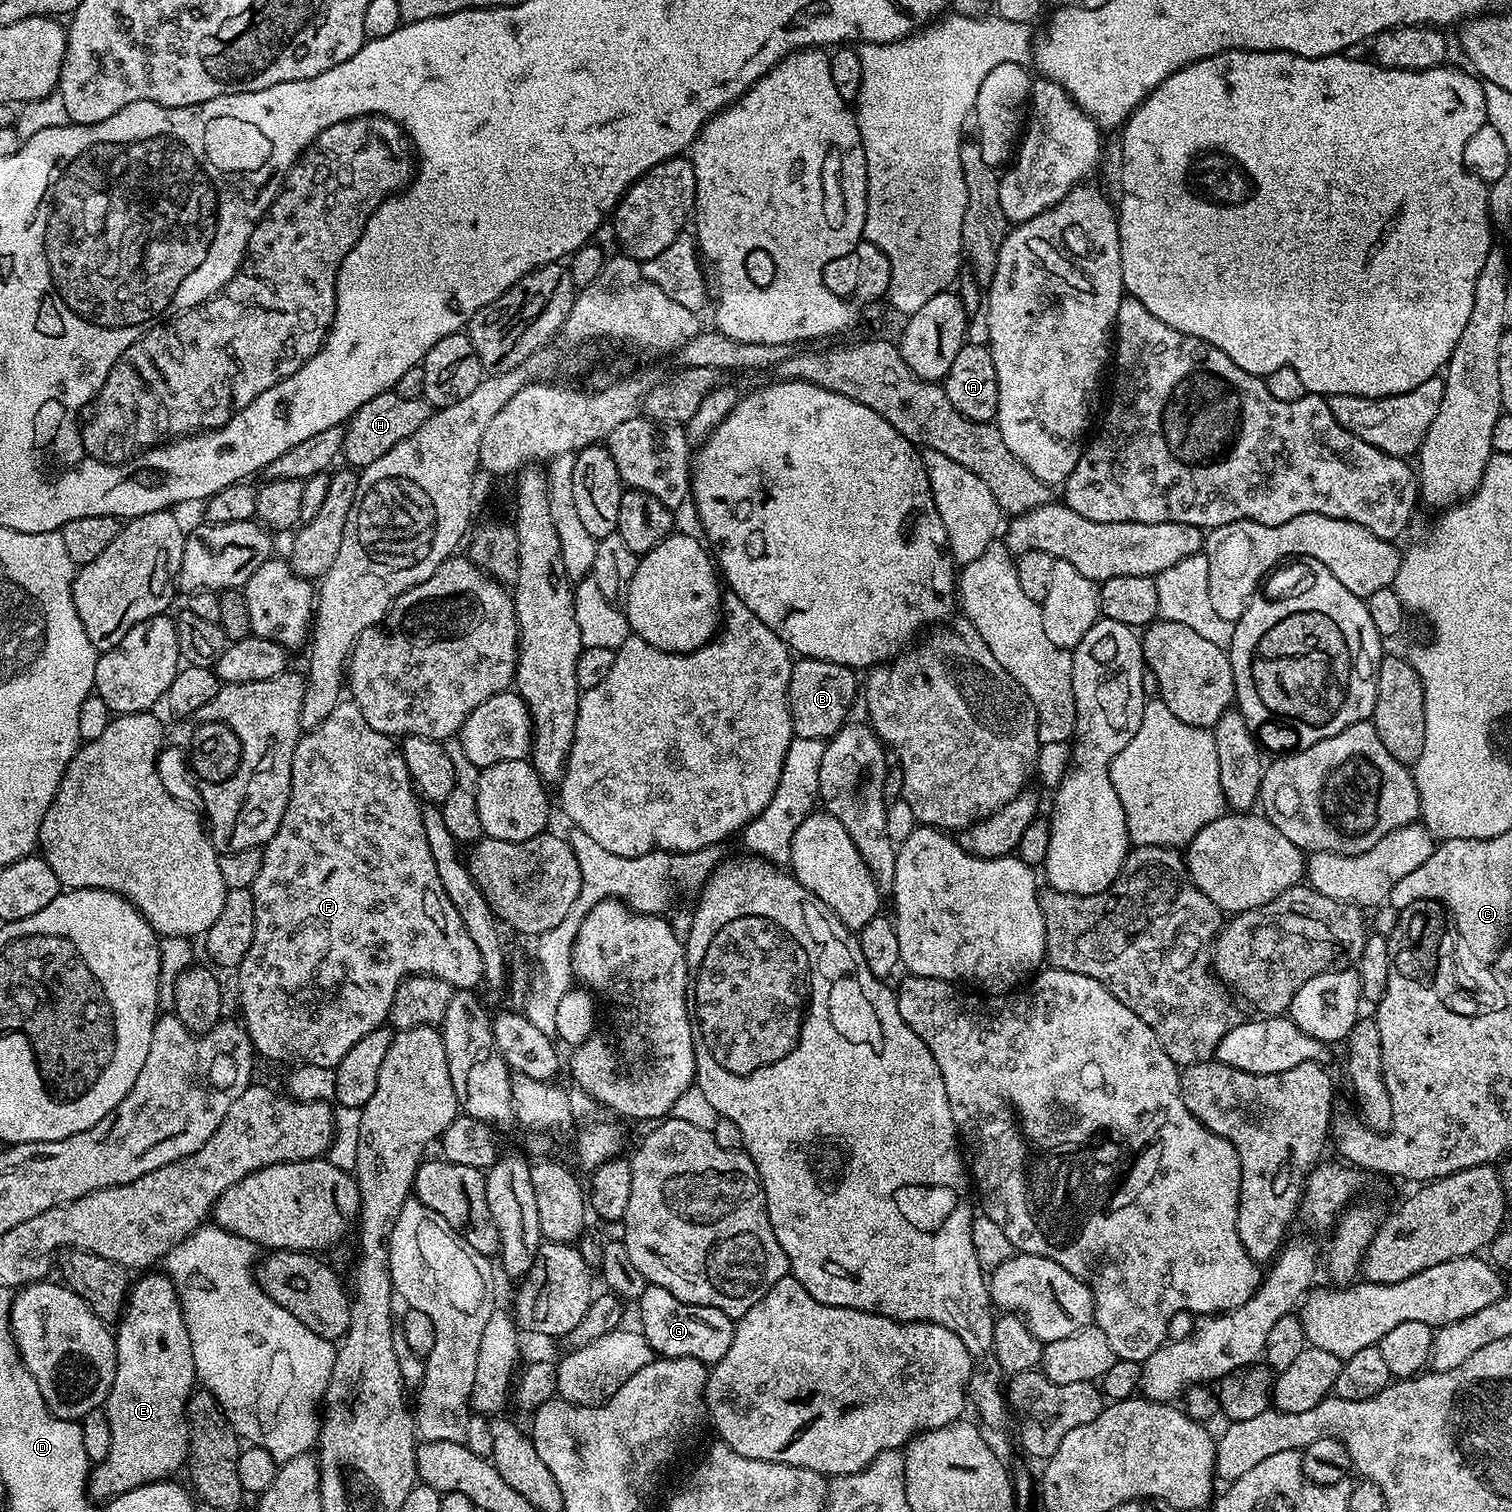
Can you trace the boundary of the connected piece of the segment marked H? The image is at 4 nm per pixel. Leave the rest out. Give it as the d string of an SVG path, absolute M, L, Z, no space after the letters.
M389 390L370 398L347 421L344 428L343 459L349 460L351 467L363 470L370 462L378 462L386 450L394 450L402 438L410 438L422 422L426 422L433 414L433 407L423 398L402 398L394 390Z

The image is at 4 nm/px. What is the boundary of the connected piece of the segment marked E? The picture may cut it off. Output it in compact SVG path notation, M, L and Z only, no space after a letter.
M152 1274L141 1275L144 1277L131 1285L128 1303L114 1332L116 1369L106 1401L110 1422L110 1454L106 1454L103 1462L91 1469L88 1477L88 1494L96 1502L107 1502L143 1484L167 1481L175 1477L172 1475L179 1468L181 1471L185 1467L188 1459L188 1397L197 1383L190 1334L186 1330L180 1300L176 1297L172 1280L167 1274L148 1275Z

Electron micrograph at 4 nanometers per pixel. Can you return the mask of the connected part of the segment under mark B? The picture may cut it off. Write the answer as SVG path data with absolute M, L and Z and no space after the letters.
M800 658L792 665L788 705L792 715L792 731L796 736L811 740L832 739L845 724L849 723L848 711L858 700L857 673L838 662Z

